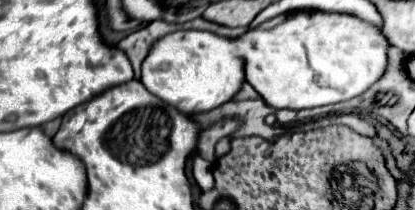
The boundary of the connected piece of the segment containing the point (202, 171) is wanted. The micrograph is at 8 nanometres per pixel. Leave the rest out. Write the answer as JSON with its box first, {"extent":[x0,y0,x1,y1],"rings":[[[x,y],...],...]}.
{"extent":[193,156,213,192],"rings":[[[193,156],[193,178],[199,184],[201,192],[207,192],[213,188],[213,176],[209,170],[209,162],[205,162],[201,156]]]}

